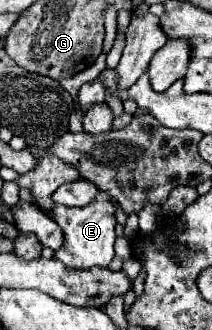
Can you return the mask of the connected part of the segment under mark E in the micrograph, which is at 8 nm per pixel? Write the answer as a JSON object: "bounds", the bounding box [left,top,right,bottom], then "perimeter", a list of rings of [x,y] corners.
{"bounds":[53,193,115,269],"perimeter":[[[99,193],[89,205],[85,207],[67,207],[67,205],[55,205],[53,207],[53,219],[63,231],[63,245],[55,251],[55,259],[67,265],[67,269],[91,269],[91,267],[107,267],[113,253],[115,243],[115,207],[111,199],[105,193]]]}

